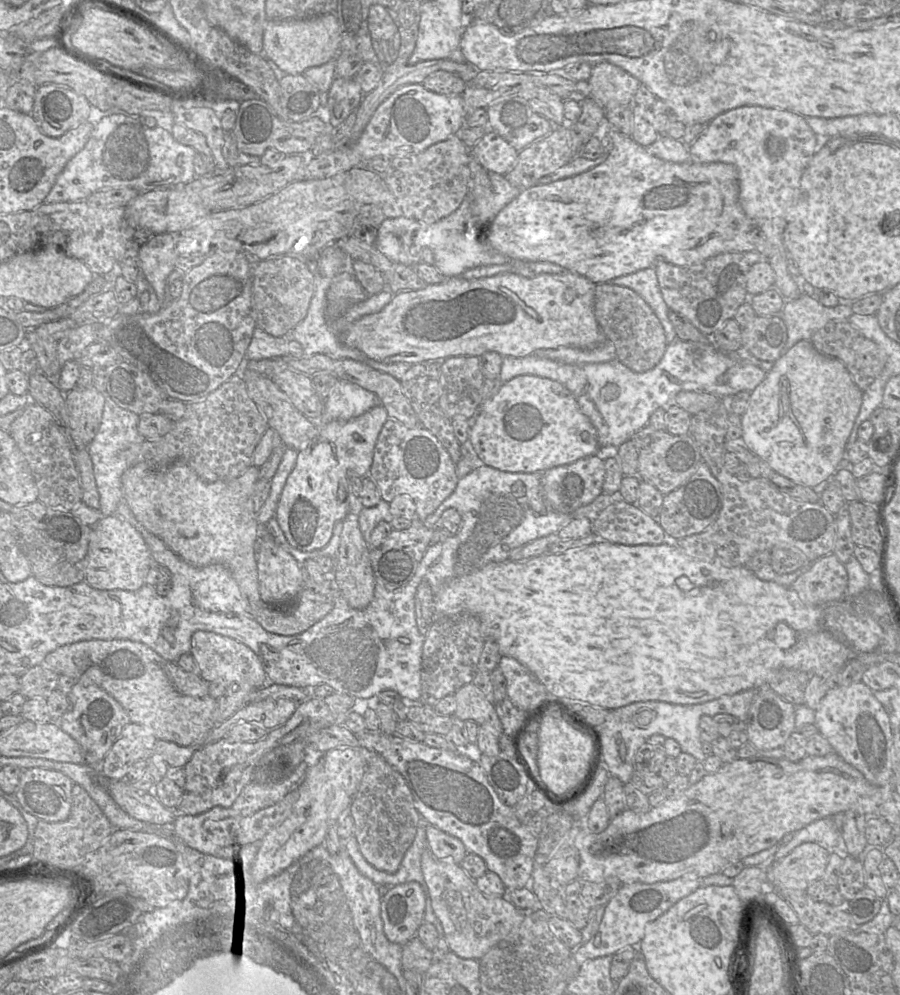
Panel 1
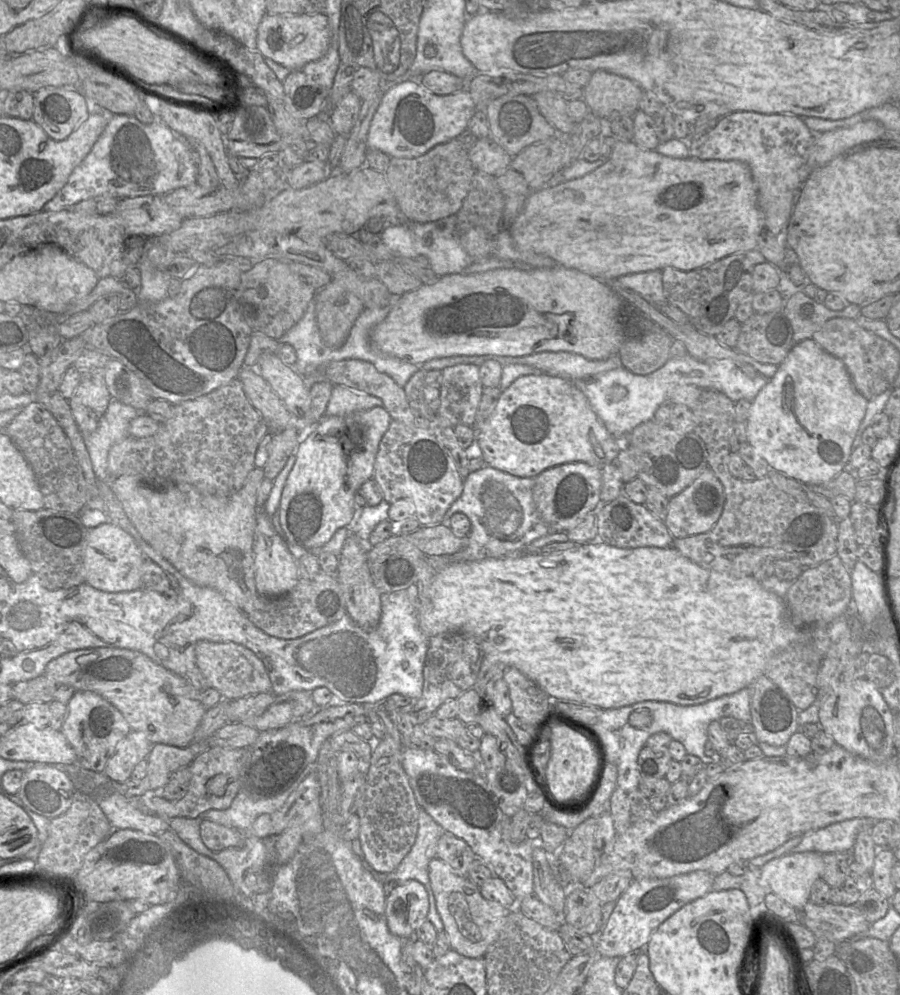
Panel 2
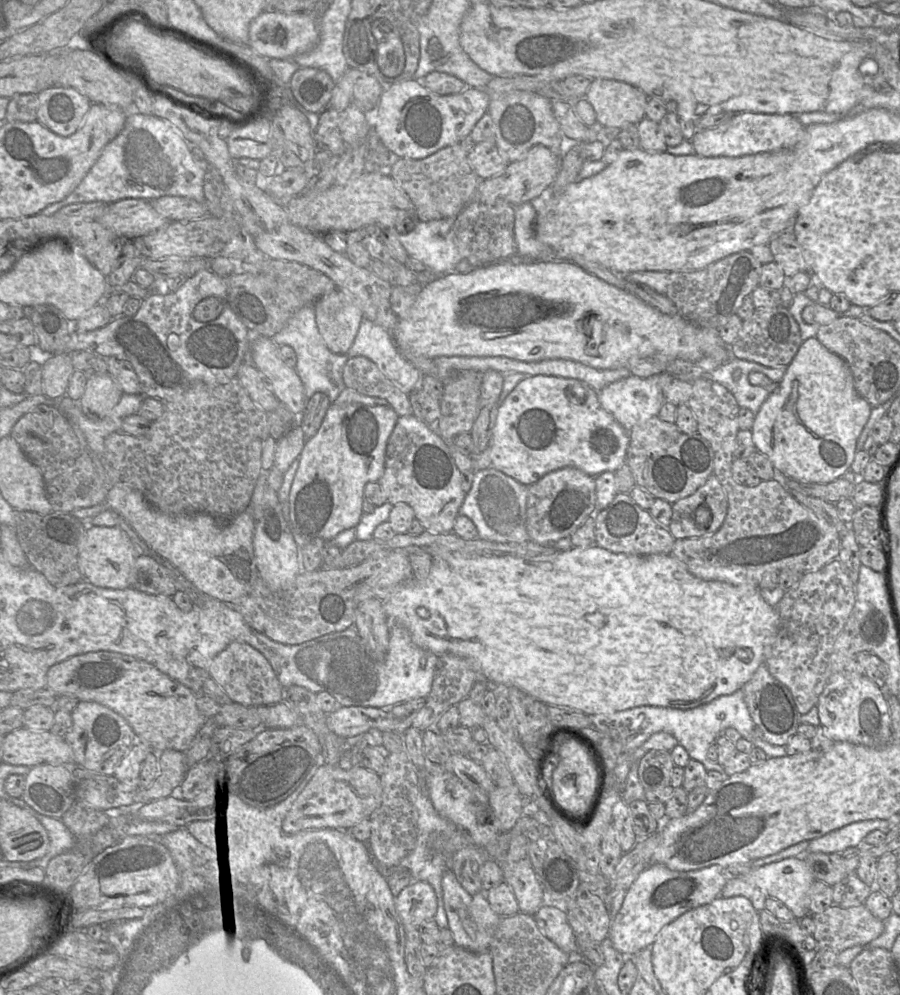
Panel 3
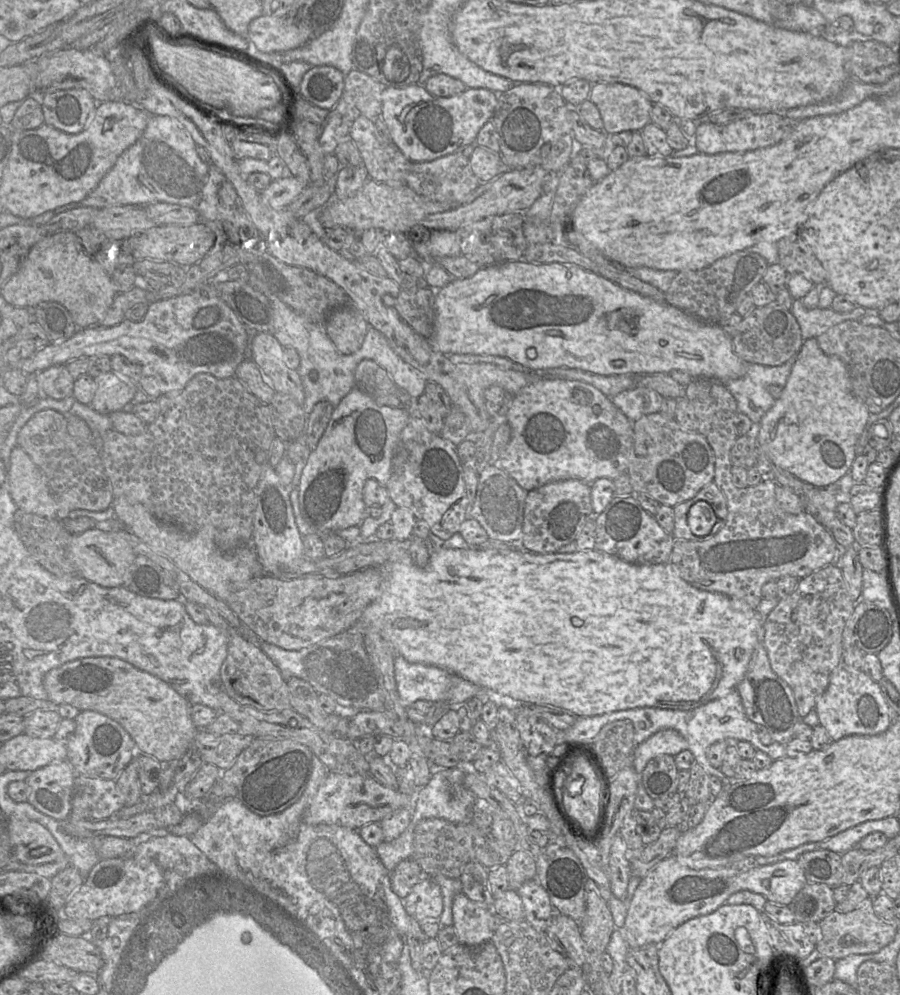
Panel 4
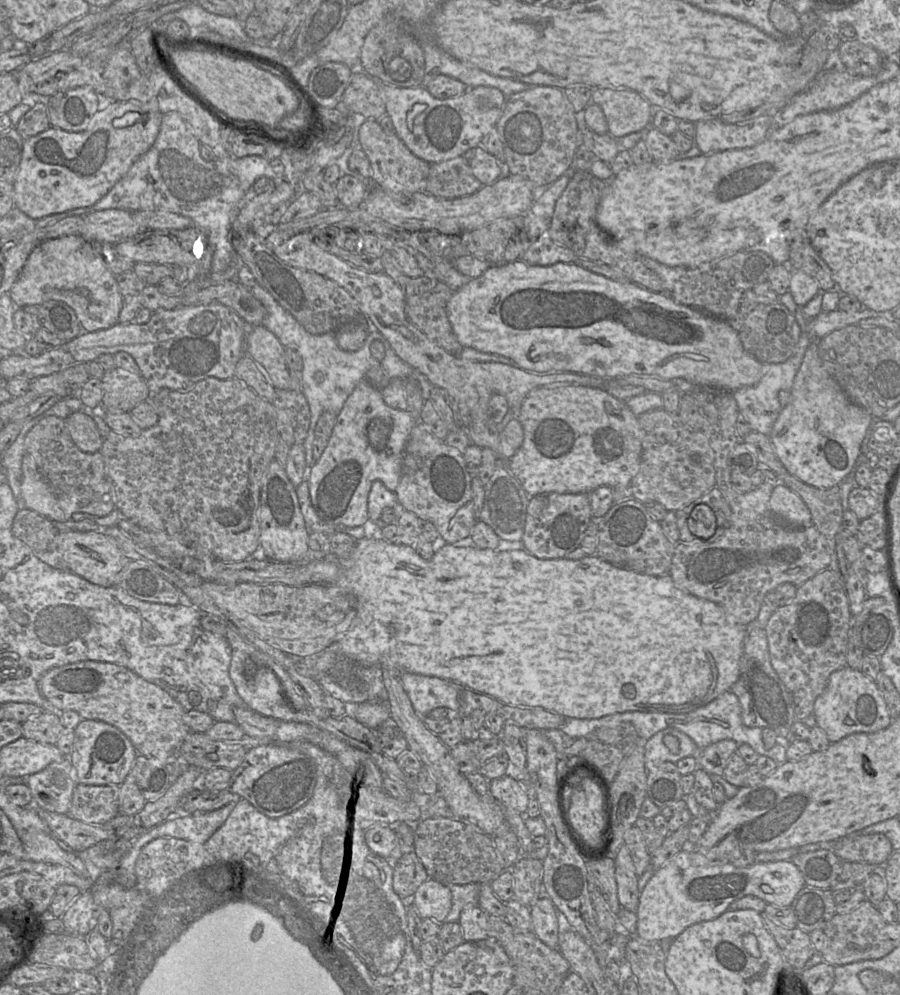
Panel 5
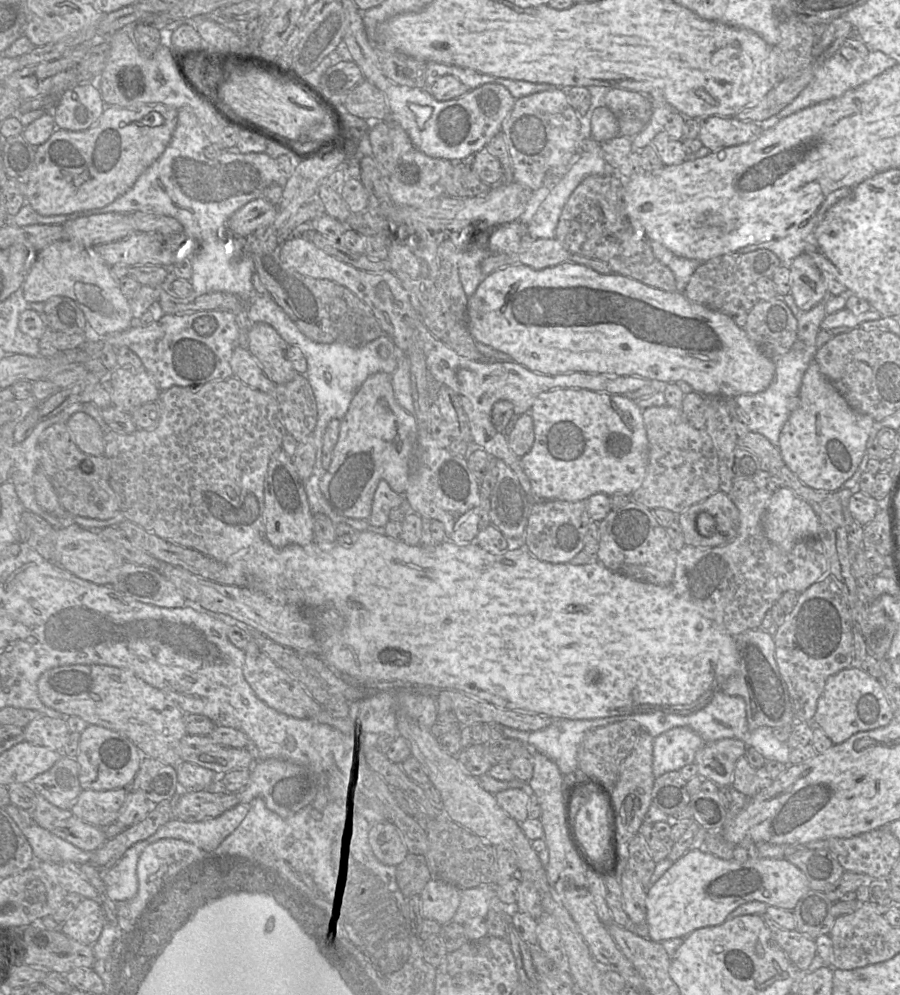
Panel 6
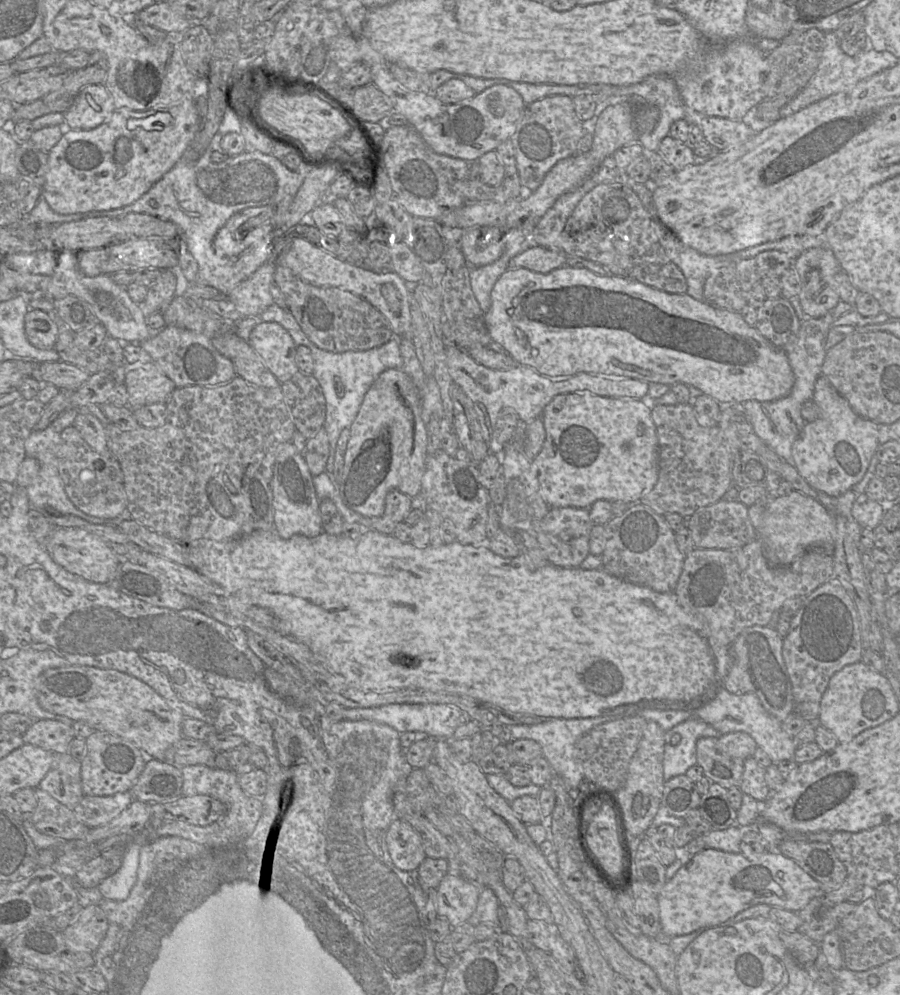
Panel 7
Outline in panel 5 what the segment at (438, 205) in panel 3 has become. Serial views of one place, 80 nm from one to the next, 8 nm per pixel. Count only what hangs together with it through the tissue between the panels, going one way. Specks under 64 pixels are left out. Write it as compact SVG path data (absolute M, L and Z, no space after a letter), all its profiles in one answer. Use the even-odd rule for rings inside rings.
M463 156L430 164L424 191L433 196L455 199L471 195L483 185Z

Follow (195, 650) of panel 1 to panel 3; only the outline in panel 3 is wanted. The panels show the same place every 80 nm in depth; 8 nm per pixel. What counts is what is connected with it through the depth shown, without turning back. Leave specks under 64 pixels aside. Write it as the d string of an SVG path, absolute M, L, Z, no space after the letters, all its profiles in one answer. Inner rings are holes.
M233 642L215 656L209 666L209 676L233 702L244 706L272 706L285 699L286 689L269 661L261 652L245 642Z

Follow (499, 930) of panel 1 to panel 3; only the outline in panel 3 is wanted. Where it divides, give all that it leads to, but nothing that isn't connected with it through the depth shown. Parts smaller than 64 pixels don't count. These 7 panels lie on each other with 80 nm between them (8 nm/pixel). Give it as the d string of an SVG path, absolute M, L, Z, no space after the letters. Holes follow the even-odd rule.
M450 869L443 873L441 887L444 910L448 920L448 928L453 934L454 946L472 952L488 950L501 916L492 909L484 893L468 893Z

